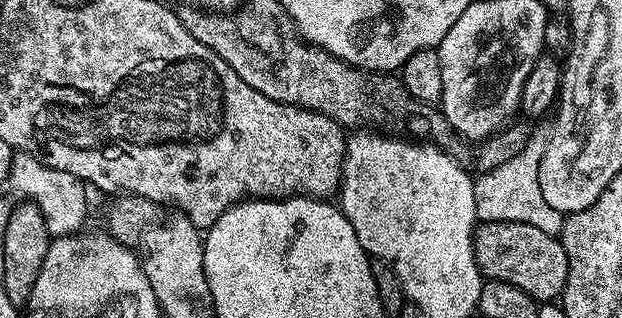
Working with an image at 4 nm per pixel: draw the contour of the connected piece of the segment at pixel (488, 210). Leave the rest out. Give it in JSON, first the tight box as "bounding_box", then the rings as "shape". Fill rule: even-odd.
{"bounding_box":[473,135,563,237],"shape":[[[530,135],[527,146],[507,162],[480,173],[473,181],[475,210],[481,222],[527,222],[543,230],[543,234],[560,237],[563,213],[555,206],[547,206],[543,190],[539,190],[539,162],[543,162],[546,137]]]}

